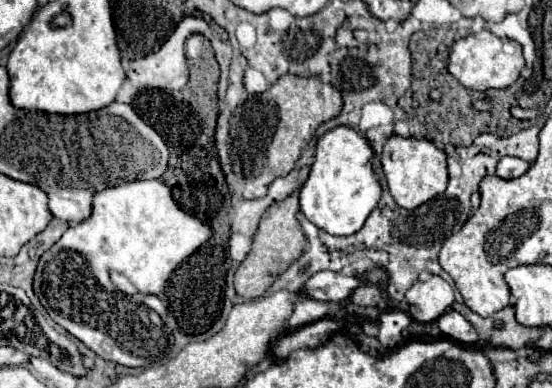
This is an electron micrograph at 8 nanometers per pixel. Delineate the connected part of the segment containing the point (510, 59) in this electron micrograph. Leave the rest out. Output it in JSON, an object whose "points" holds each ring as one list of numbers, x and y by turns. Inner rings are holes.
{"points":[[483,29,479,33,469,33,467,37,457,39,451,47,449,63,447,63,449,73,455,79,459,79,463,87,473,89,473,91,509,87,519,79,523,67,525,67,525,59,521,53,521,45,517,41,499,39,497,35,493,35,487,29]]}

